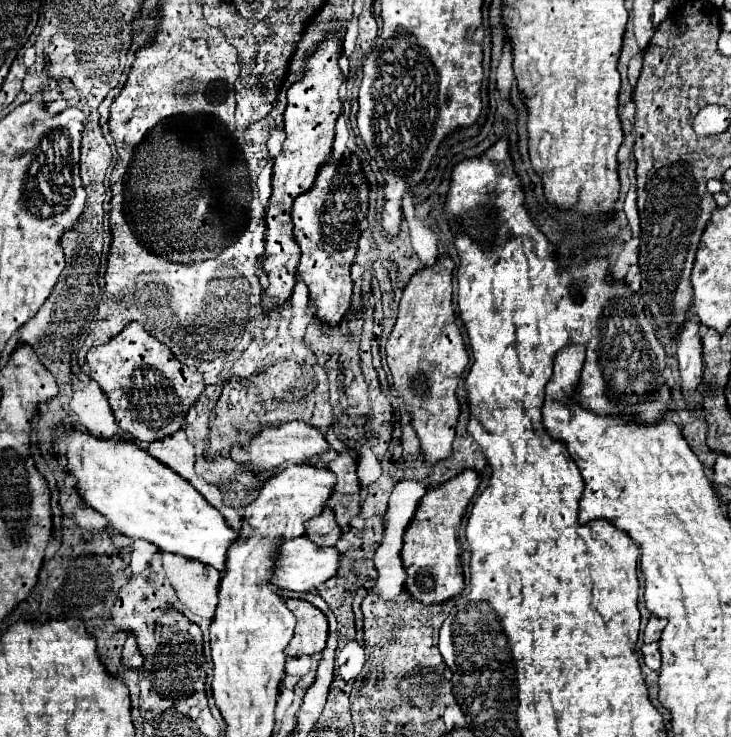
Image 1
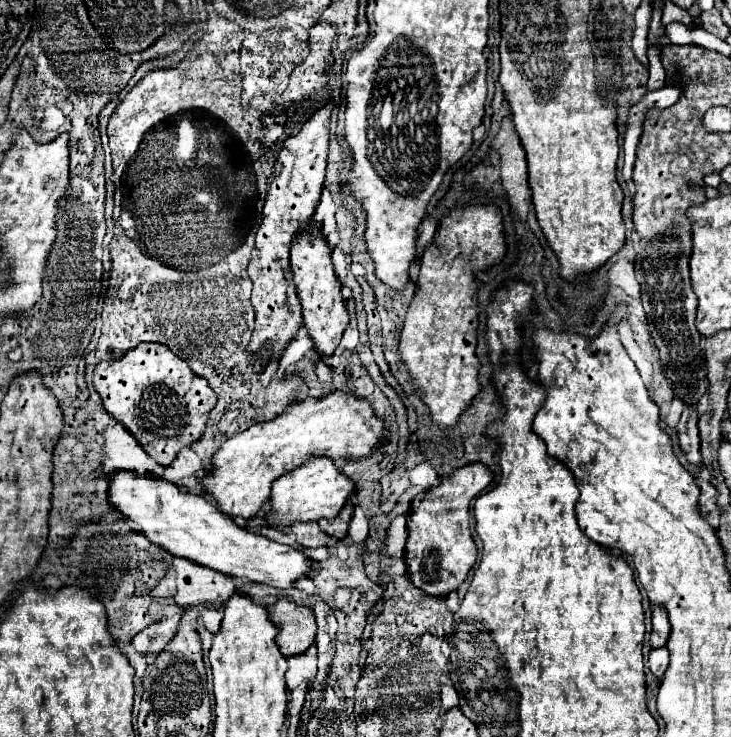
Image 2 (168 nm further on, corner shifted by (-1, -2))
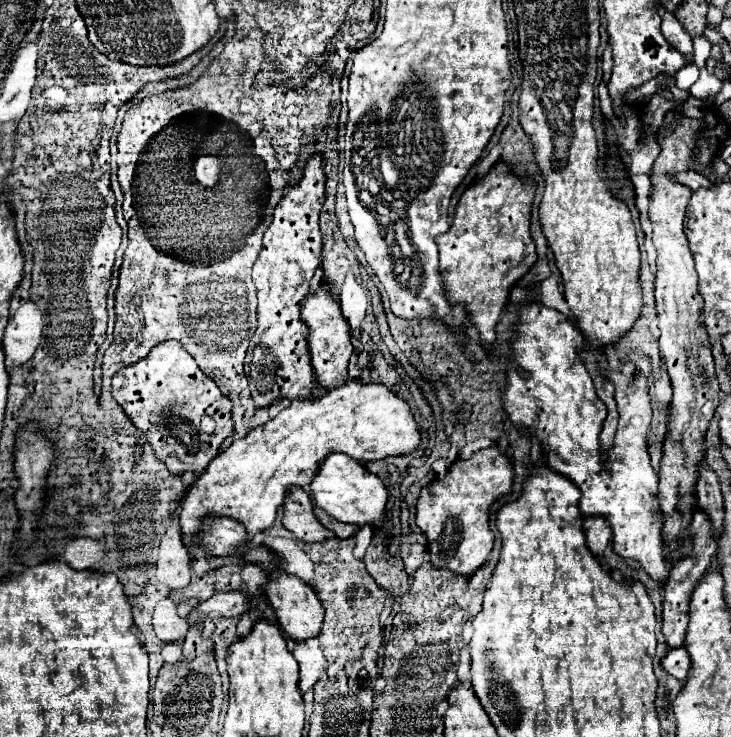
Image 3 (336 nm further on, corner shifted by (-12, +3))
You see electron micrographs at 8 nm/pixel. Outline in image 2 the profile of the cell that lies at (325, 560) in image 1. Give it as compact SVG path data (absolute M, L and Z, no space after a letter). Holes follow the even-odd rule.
M115 471L109 477L109 501L117 505L145 537L165 547L165 551L225 575L285 589L299 577L313 573L311 559L305 553L237 527L235 521L225 517L213 503L201 495L183 493L165 479L137 475L135 471Z

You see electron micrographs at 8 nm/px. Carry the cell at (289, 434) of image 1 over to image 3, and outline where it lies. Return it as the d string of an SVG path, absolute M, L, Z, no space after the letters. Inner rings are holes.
M352 380L338 388L328 390L320 398L292 400L292 404L286 410L282 410L276 418L268 420L264 426L250 430L242 440L234 440L232 446L220 452L208 464L204 474L196 478L196 482L190 486L190 490L184 496L184 504L180 512L184 544L186 546L194 544L194 536L200 530L200 520L206 514L230 516L234 520L240 520L248 530L248 538L252 538L254 534L266 528L272 528L276 510L284 504L284 498L288 496L290 488L294 486L308 488L312 476L316 474L316 466L332 452L344 452L356 460L370 462L386 456L410 454L418 448L418 444L420 444L420 432L416 428L408 404L398 396L394 396L384 384L374 384L374 382L364 384Z

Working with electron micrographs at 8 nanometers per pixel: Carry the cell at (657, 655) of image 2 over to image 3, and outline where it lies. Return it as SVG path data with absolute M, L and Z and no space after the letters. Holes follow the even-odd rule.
M682 646L670 648L668 654L662 660L662 666L668 674L672 674L674 678L678 678L682 682L682 680L686 680L686 674L688 674L688 668L690 668L690 656Z

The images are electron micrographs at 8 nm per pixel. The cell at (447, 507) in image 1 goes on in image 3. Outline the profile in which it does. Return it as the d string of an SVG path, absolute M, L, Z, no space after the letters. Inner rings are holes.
M484 448L470 458L458 458L444 480L436 480L422 488L416 504L416 524L428 540L430 564L434 568L446 568L460 576L474 574L488 558L494 546L494 534L490 530L490 506L496 498L504 496L512 488L514 470L510 460L498 448Z

